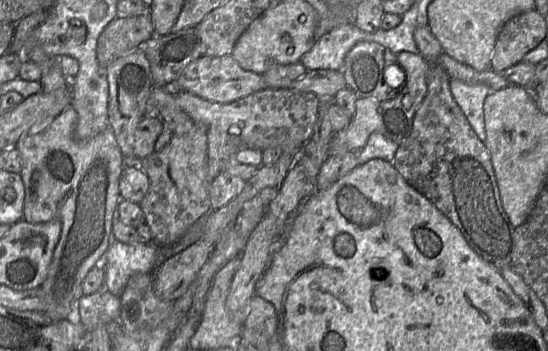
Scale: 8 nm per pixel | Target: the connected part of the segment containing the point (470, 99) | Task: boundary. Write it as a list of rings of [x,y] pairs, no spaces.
[[[450,79],[452,96],[478,138],[485,141],[483,104],[491,92],[484,84],[467,84],[458,79]]]

